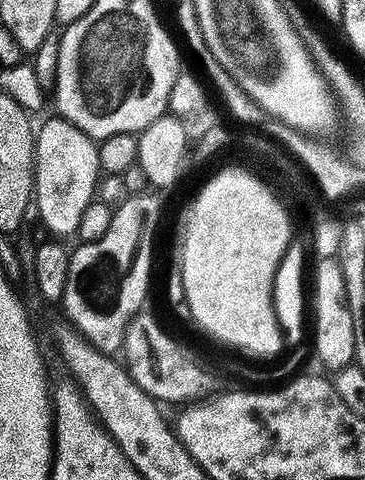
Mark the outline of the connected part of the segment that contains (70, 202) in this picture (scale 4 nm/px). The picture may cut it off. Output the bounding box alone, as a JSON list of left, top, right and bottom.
[33,118,100,238]

